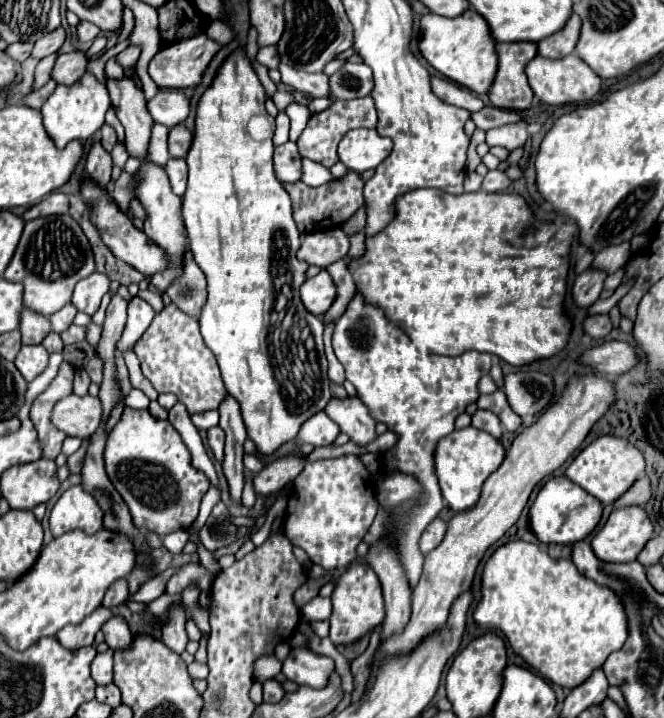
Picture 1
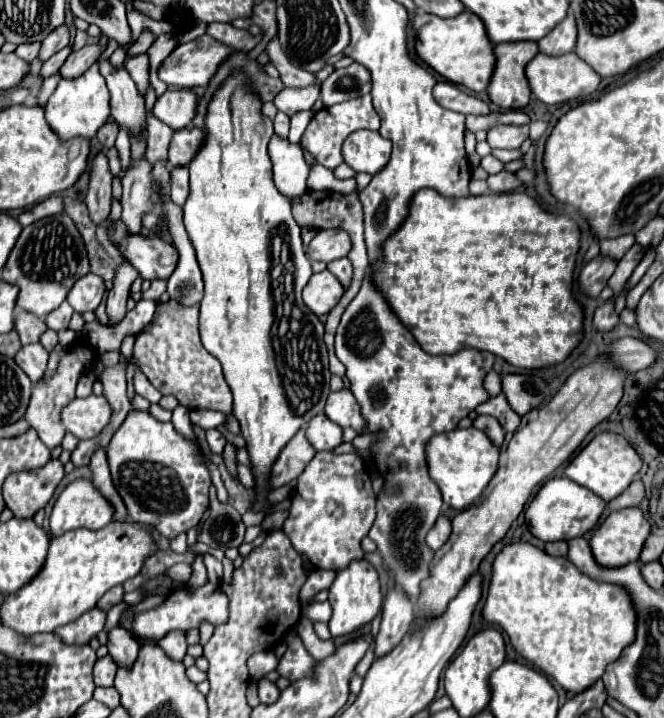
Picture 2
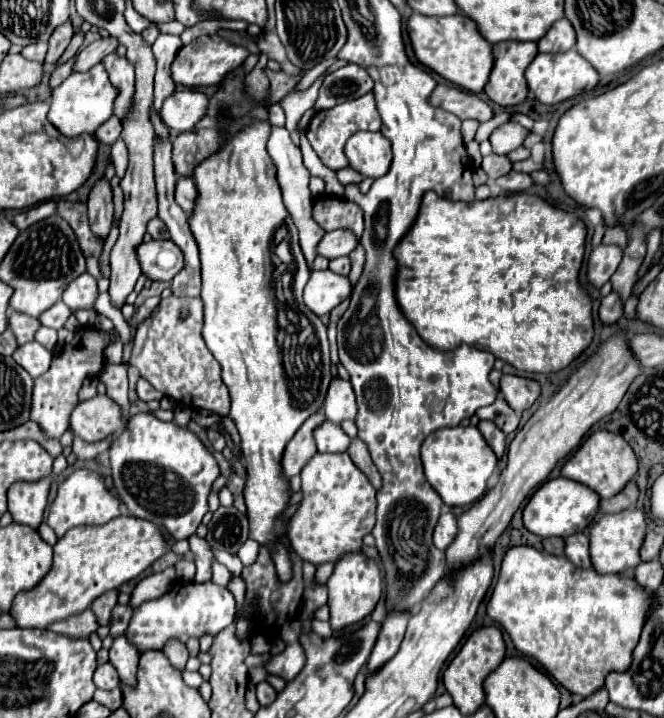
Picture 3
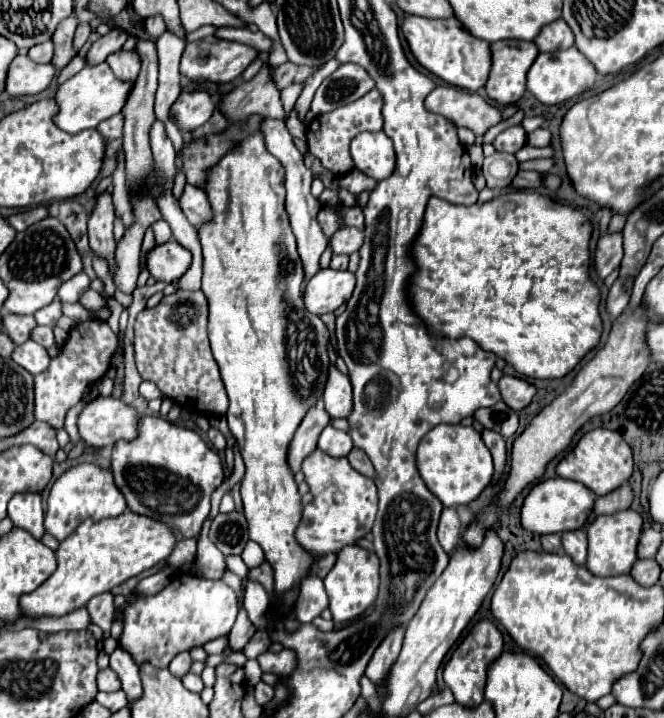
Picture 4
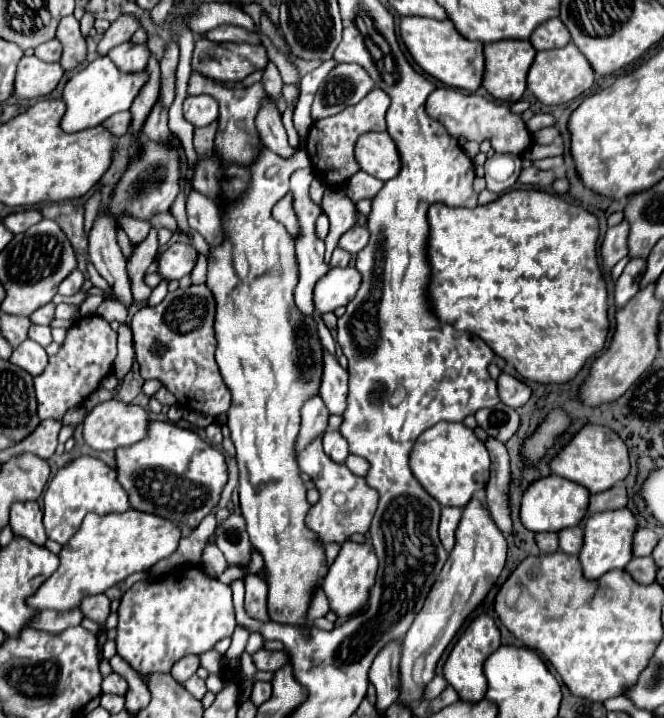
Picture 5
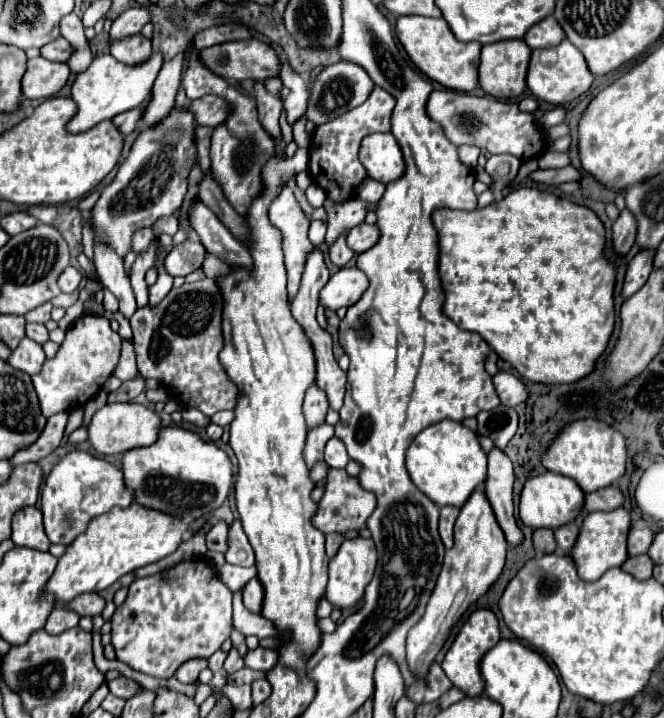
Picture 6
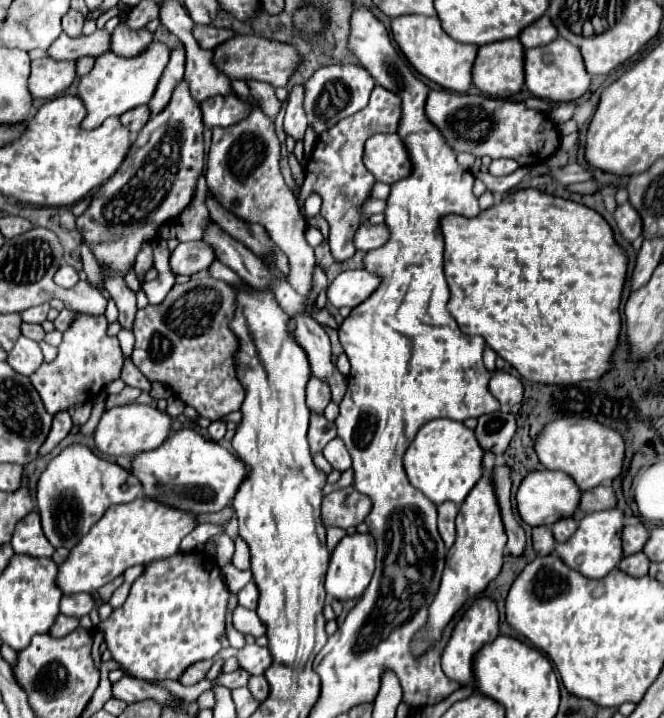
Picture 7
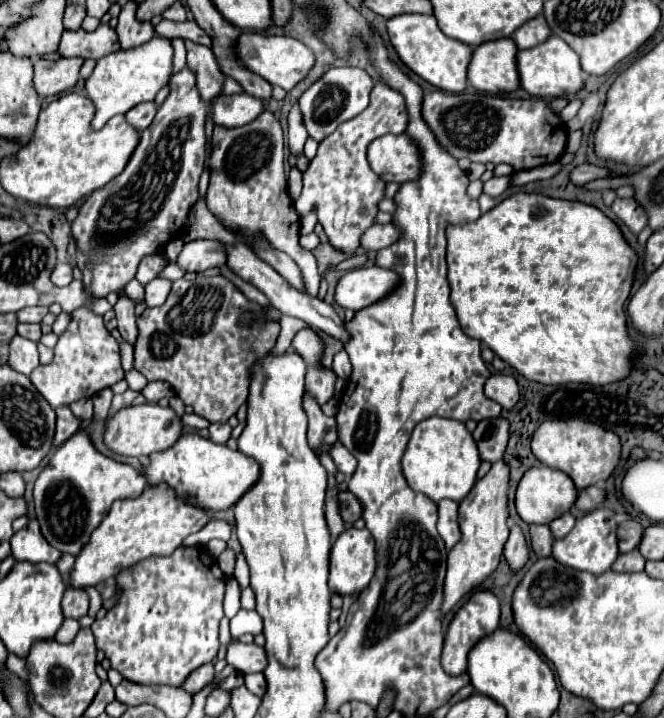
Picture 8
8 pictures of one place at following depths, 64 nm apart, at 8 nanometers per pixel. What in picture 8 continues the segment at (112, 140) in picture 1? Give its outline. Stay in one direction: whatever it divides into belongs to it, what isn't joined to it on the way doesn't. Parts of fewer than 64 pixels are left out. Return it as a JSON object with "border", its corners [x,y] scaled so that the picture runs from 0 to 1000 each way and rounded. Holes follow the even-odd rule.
{"border":[[[223,142],[223,145],[208,145],[205,150],[199,150],[196,156],[190,156],[190,167],[193,173],[199,173],[208,184],[214,184],[217,178],[223,178],[223,173],[229,170],[232,159],[235,159],[238,148],[232,142]]]}

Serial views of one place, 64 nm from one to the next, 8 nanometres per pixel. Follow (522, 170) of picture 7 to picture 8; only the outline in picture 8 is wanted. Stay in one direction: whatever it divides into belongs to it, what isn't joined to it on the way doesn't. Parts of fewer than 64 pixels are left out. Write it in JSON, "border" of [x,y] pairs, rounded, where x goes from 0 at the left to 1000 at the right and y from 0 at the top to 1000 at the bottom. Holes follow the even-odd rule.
{"border":[[[741,245],[741,248],[735,248],[729,253],[729,267],[753,267],[753,270],[762,267],[768,262],[768,248],[771,245],[756,245],[756,248]]]}

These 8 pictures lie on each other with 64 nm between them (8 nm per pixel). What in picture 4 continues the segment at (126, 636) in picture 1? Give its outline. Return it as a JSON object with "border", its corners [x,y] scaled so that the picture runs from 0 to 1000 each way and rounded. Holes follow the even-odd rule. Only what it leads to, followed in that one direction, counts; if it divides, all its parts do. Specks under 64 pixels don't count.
{"border":[[[178,900],[166,911],[166,930],[181,942],[184,961],[190,964],[193,975],[211,972],[214,953],[211,953],[211,942],[208,942],[208,925],[199,919],[199,914],[193,914],[193,908],[187,908],[187,903]]]}

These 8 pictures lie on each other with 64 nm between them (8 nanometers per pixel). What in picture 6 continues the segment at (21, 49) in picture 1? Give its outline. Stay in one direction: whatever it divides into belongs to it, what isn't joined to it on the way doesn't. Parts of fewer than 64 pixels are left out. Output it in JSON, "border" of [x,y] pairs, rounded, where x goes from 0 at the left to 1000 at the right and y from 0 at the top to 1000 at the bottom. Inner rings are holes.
{"border":[[[84,53],[84,56],[72,58],[66,67],[60,67],[60,78],[66,78],[69,84],[78,84],[78,86],[99,86],[105,72],[108,72],[108,67],[96,53]]]}

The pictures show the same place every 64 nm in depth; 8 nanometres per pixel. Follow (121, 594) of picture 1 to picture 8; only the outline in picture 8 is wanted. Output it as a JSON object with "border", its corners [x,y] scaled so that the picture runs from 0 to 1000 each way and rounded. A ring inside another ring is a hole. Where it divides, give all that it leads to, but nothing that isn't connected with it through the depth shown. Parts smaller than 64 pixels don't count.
{"border":[[[99,819],[93,833],[93,852],[99,861],[123,861],[133,852],[133,827],[127,822]]]}

